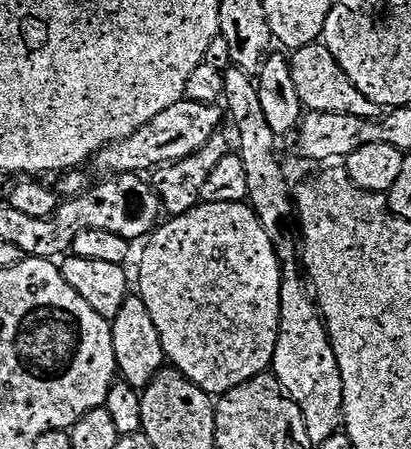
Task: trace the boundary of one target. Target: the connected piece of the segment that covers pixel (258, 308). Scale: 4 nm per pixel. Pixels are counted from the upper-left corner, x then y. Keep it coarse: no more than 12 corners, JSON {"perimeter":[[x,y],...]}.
{"perimeter":[[245,202],[198,203],[135,272],[210,394],[273,363],[281,263]]}

